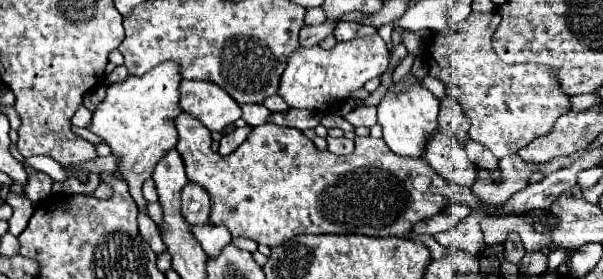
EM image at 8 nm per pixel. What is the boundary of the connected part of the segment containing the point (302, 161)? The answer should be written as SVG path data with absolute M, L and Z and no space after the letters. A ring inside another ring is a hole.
M180 113L176 117L176 129L180 137L176 151L184 161L188 179L202 185L212 199L210 223L226 225L232 237L250 237L256 243L264 243L268 247L282 245L286 239L302 233L404 237L414 223L440 213L448 205L466 205L472 211L482 211L488 215L516 215L516 211L508 211L504 209L504 205L482 205L482 201L472 193L470 187L446 181L424 159L398 157L396 153L390 153L382 139L356 137L354 153L338 157L330 151L318 151L314 143L298 129L264 123L254 127L248 139L234 153L222 157L210 149L210 131L198 119Z

